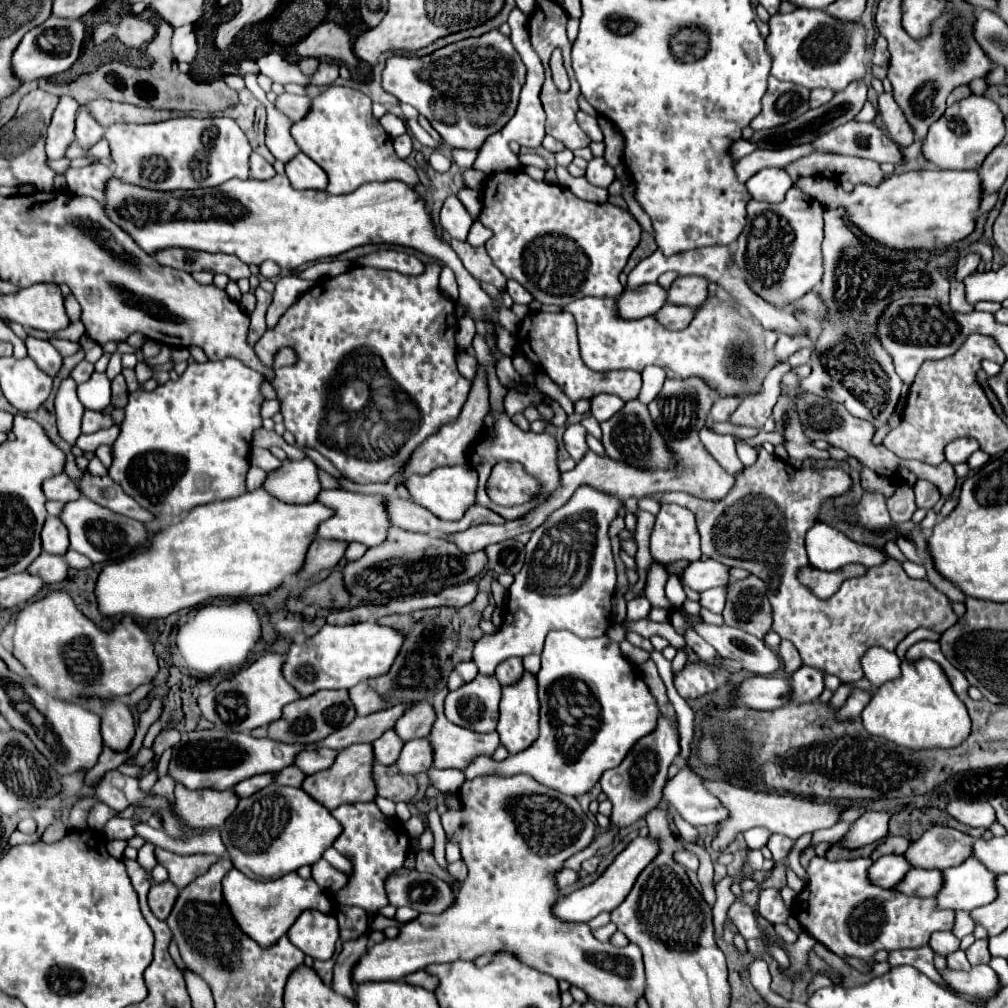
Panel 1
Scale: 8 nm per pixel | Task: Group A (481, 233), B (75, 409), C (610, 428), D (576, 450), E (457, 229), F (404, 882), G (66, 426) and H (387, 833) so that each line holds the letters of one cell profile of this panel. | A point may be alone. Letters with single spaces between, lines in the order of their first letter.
A
B G
C
D
E
F
H

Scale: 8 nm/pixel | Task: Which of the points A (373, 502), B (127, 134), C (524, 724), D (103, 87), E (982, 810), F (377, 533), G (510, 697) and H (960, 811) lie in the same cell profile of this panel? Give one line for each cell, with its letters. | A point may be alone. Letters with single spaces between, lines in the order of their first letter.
A F
B
C G
D
E H

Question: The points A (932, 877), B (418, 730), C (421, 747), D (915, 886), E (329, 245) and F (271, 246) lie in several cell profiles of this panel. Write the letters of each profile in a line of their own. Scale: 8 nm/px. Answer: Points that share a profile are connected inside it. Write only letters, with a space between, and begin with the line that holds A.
A D
B
C
E F

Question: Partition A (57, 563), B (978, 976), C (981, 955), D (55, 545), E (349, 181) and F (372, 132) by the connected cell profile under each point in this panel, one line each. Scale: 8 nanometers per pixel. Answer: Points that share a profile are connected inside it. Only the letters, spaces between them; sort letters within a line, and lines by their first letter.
A
B
C
D
E F

